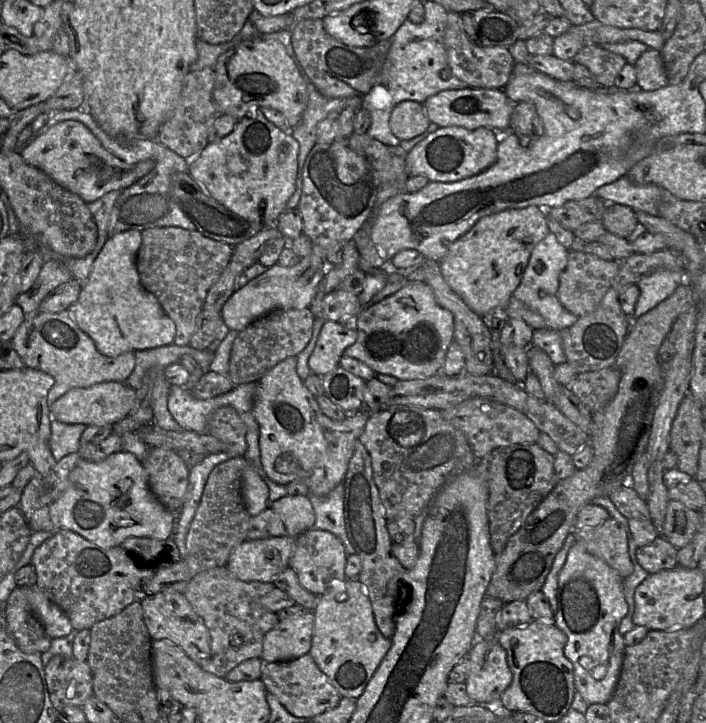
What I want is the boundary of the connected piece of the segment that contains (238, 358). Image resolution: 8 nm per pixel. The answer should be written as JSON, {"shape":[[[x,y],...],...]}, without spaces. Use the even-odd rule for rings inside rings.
{"shape":[[[310,308],[276,309],[249,324],[238,332],[230,353],[227,374],[235,386],[257,382],[265,373],[282,360],[296,357],[312,336],[314,317]]]}

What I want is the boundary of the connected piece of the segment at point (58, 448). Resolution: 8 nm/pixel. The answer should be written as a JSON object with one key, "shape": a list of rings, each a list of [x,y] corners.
{"shape":[[[52,418],[49,444],[56,461],[79,452],[80,438],[86,428],[84,424],[65,424]]]}

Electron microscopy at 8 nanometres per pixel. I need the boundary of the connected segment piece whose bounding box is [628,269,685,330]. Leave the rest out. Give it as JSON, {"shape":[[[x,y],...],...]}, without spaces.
{"shape":[[[659,269],[643,277],[636,284],[640,290],[640,295],[633,314],[628,316],[629,330],[632,322],[671,296],[684,281],[684,271],[667,269]]]}

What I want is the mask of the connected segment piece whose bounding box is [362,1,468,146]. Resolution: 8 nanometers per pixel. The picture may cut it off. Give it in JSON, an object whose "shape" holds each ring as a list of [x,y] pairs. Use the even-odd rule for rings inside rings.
{"shape":[[[426,1],[423,5],[424,21],[415,24],[406,19],[401,24],[392,37],[392,45],[378,75],[378,83],[362,96],[362,108],[371,116],[371,125],[367,133],[385,145],[398,146],[401,143],[401,140],[392,133],[389,125],[391,112],[399,102],[413,100],[423,104],[427,98],[443,90],[468,87],[467,83],[453,75],[447,80],[441,77],[441,71],[449,67],[444,45],[448,11],[434,1]]]}

